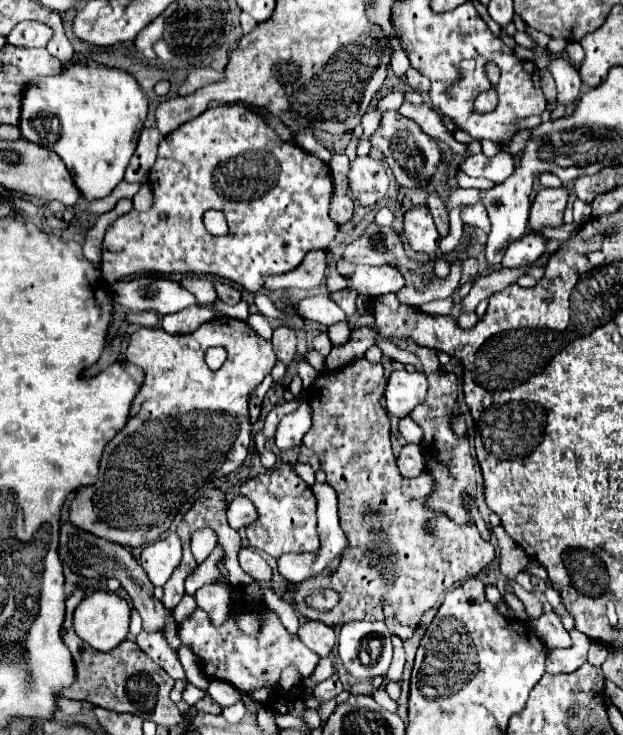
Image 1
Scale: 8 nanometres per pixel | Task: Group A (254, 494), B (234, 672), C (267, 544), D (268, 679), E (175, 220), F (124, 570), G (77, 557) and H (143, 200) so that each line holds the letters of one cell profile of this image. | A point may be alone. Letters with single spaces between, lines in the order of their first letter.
A C
B D
E
F G
H

